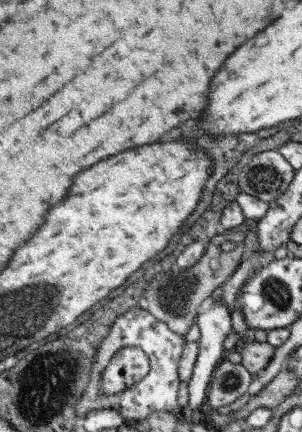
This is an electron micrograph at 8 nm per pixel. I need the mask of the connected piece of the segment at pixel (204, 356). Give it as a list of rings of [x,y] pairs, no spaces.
[[[211,302],[207,304],[205,308],[200,312],[197,318],[201,329],[201,338],[199,341],[199,356],[193,371],[192,379],[189,381],[190,401],[189,405],[183,411],[184,415],[188,415],[194,409],[207,409],[207,401],[209,395],[209,389],[213,382],[214,372],[217,367],[226,358],[228,353],[224,349],[224,341],[226,337],[232,333],[233,319],[231,318],[231,311],[226,302]]]

